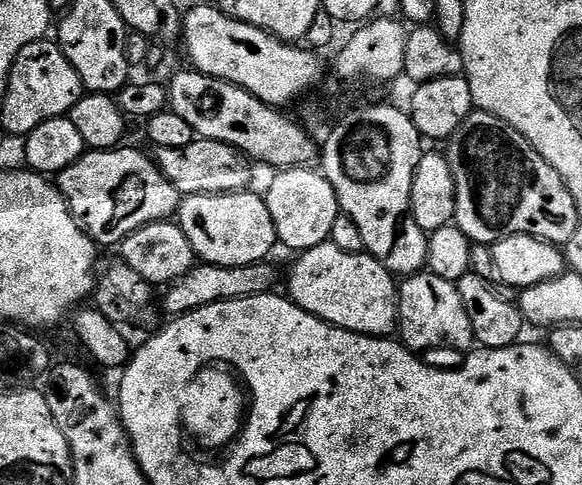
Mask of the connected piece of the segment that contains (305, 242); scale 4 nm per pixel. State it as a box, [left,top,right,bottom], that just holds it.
[263,167,339,253]

